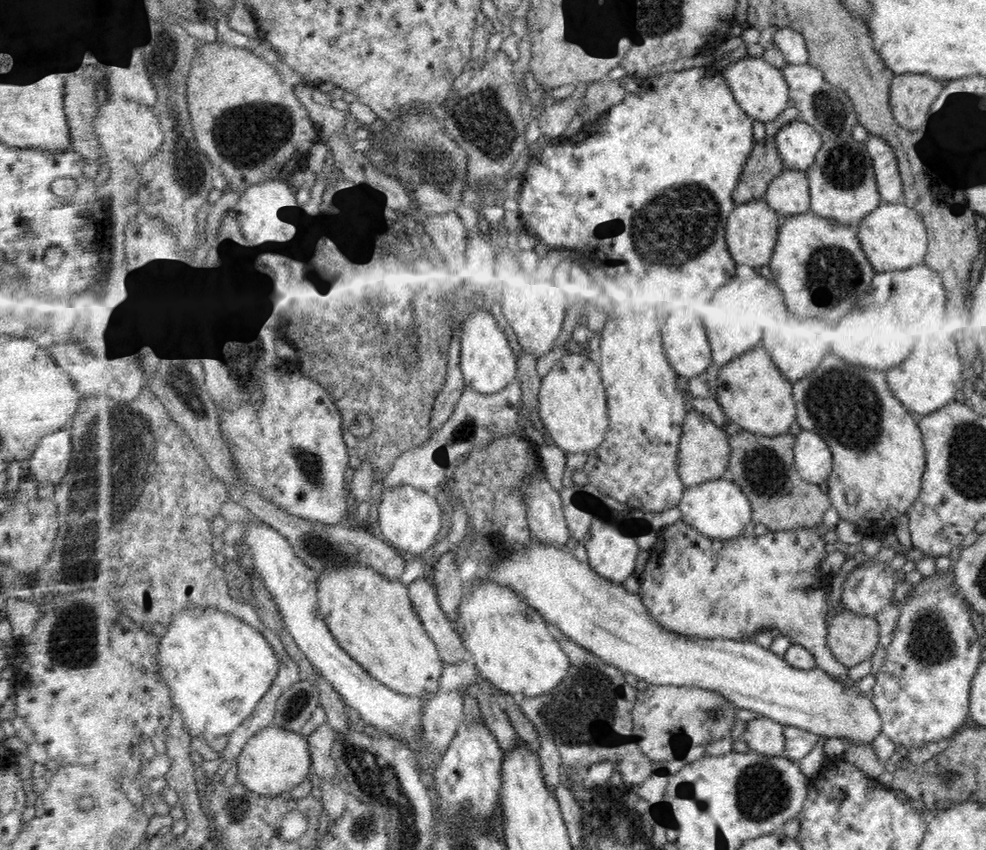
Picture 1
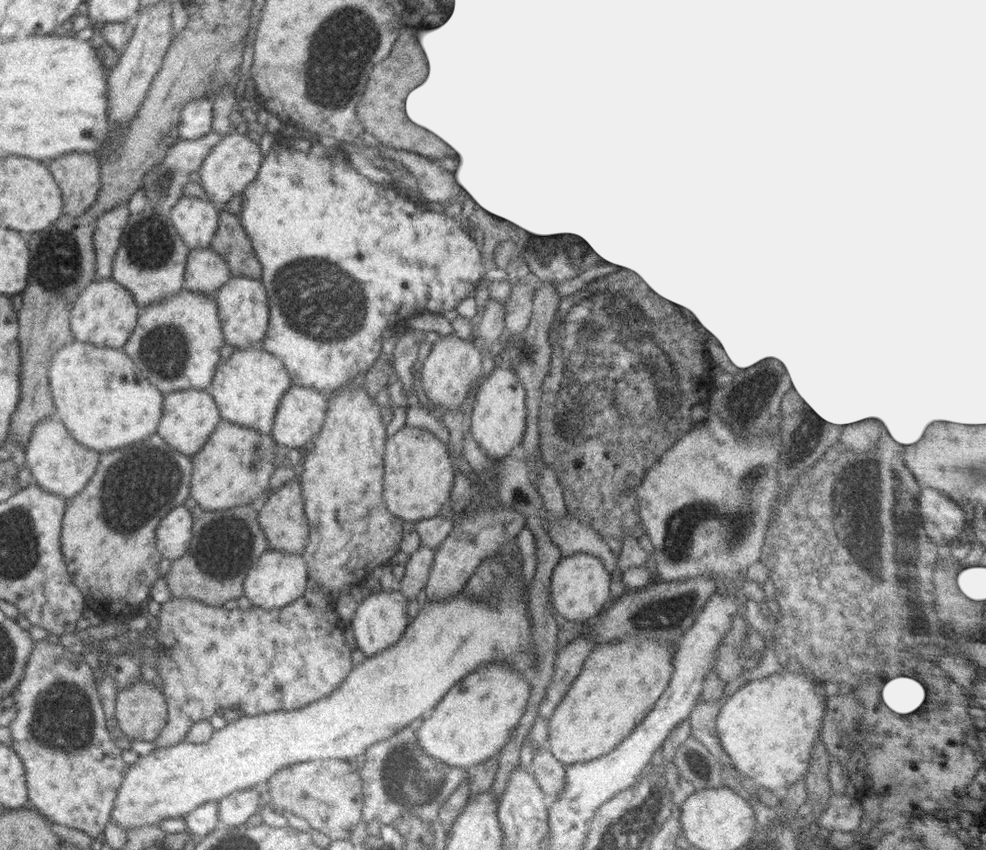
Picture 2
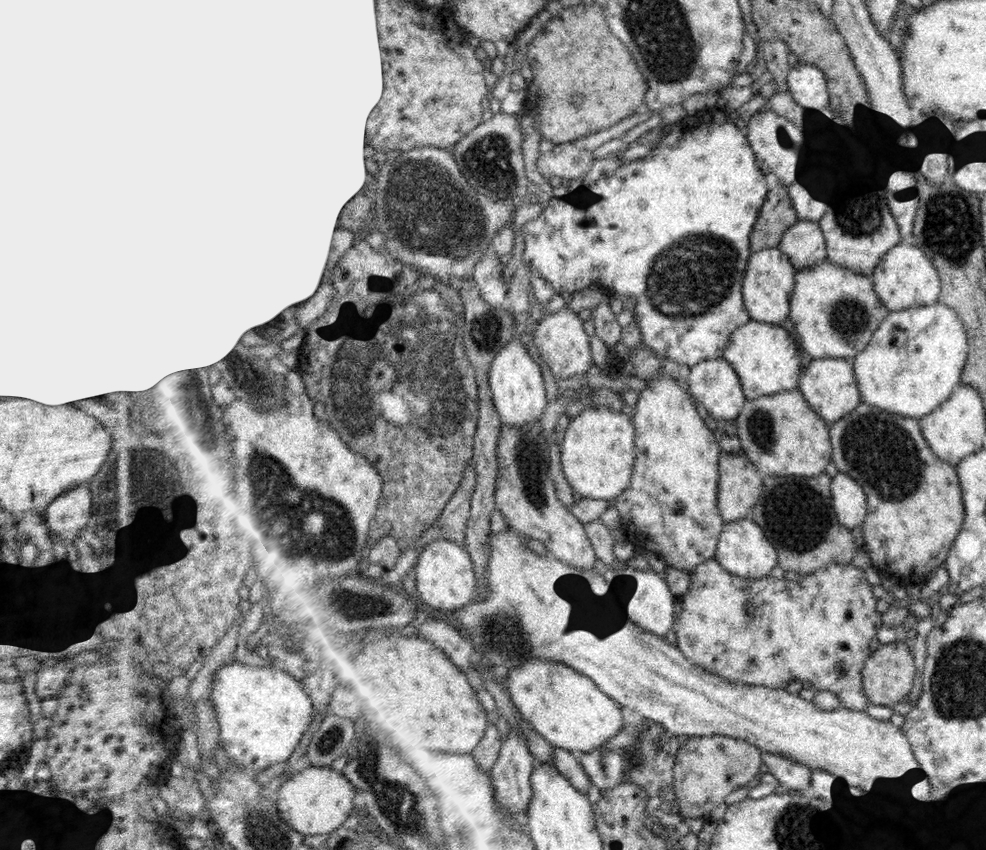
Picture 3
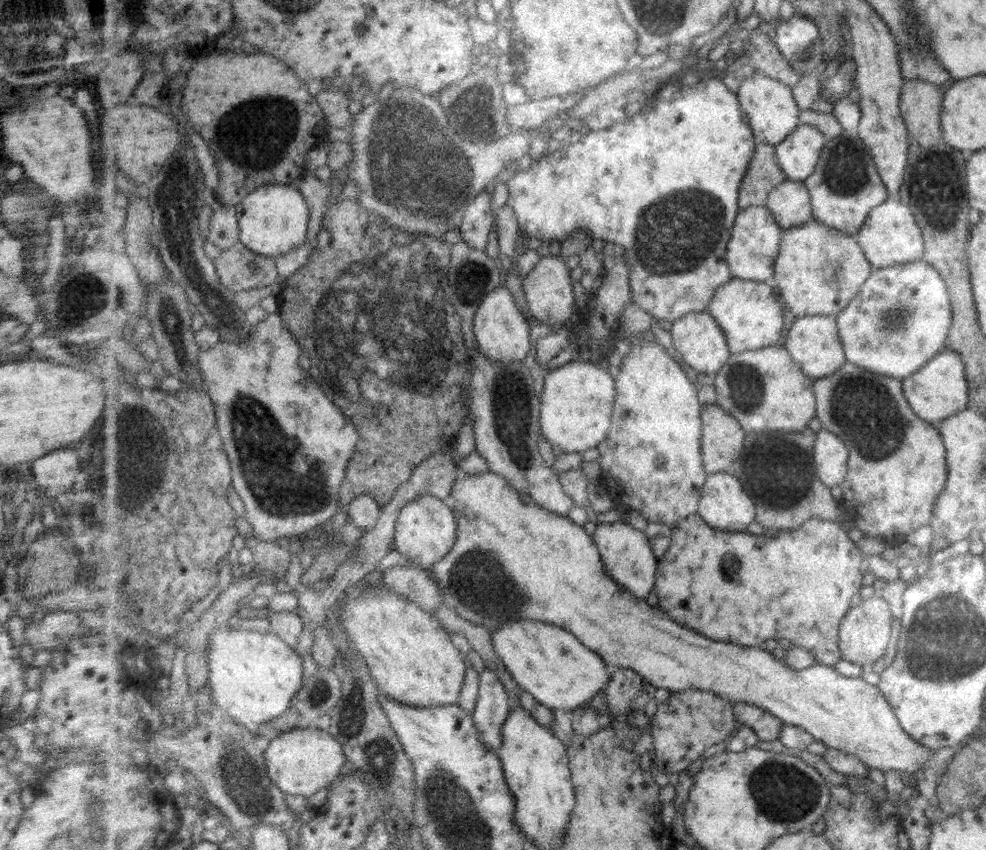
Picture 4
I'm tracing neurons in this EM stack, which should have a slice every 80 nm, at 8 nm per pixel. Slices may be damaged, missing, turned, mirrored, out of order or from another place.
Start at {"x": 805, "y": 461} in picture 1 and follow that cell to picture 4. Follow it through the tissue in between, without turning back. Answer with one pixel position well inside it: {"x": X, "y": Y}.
{"x": 830, "y": 456}

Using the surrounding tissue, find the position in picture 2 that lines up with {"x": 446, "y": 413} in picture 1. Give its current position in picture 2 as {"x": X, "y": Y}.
{"x": 543, "y": 478}

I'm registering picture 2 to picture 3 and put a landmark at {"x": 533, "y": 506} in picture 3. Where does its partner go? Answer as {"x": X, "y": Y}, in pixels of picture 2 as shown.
{"x": 485, "y": 524}

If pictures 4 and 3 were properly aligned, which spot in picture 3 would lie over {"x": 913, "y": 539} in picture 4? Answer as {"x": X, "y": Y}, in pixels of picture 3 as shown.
{"x": 935, "y": 581}

